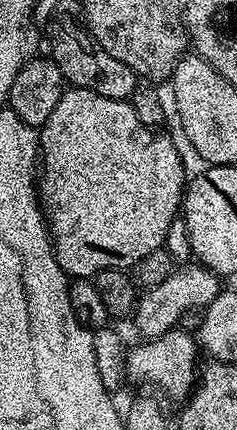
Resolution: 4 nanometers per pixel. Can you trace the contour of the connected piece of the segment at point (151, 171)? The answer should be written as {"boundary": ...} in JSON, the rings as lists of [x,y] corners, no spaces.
{"boundary":[[[71,87],[64,90],[61,101],[57,101],[57,106],[53,108],[53,113],[49,113],[49,121],[45,121],[43,126],[38,128],[39,132],[39,154],[41,156],[41,170],[37,175],[37,194],[39,206],[43,209],[43,217],[47,220],[47,230],[51,232],[51,244],[55,250],[57,263],[61,265],[68,277],[72,280],[87,279],[108,269],[130,269],[134,267],[141,257],[149,257],[157,248],[164,246],[167,242],[169,225],[180,214],[183,196],[185,194],[185,184],[189,175],[183,172],[183,155],[175,148],[175,143],[167,135],[158,135],[160,132],[154,127],[146,127],[137,117],[137,113],[131,107],[130,102],[121,99],[106,99],[84,87]]]}

